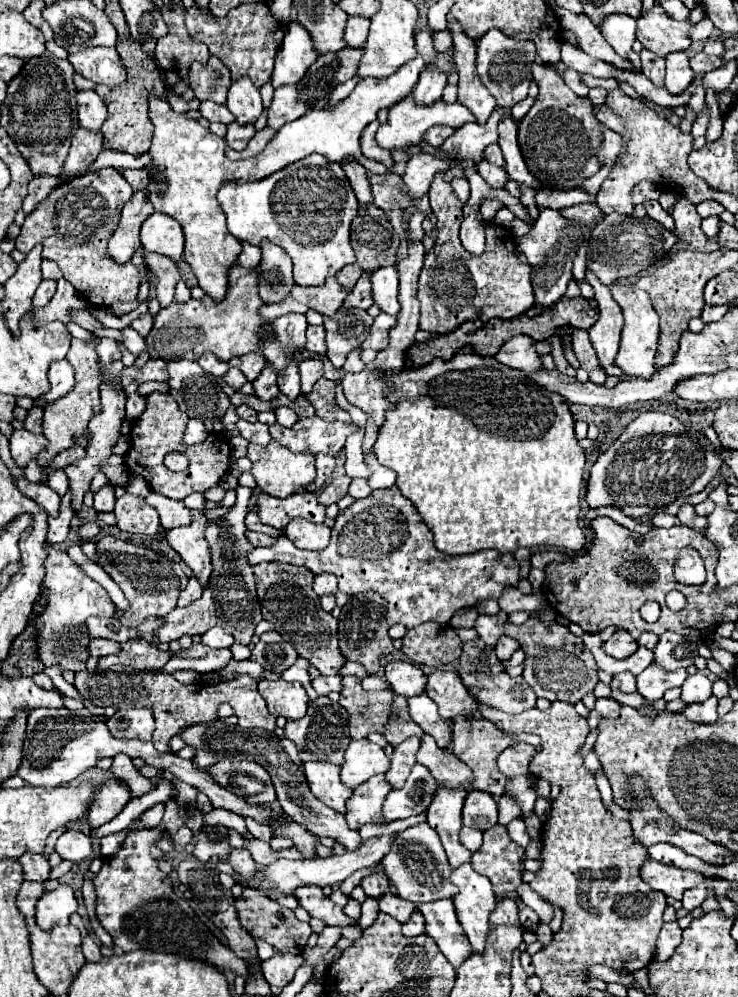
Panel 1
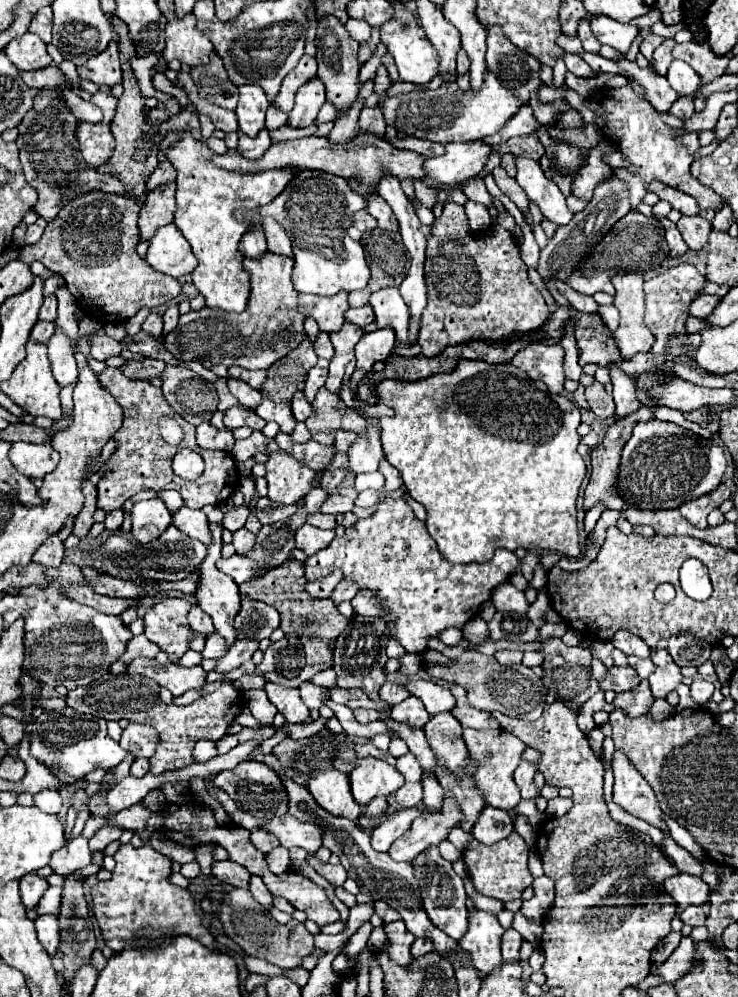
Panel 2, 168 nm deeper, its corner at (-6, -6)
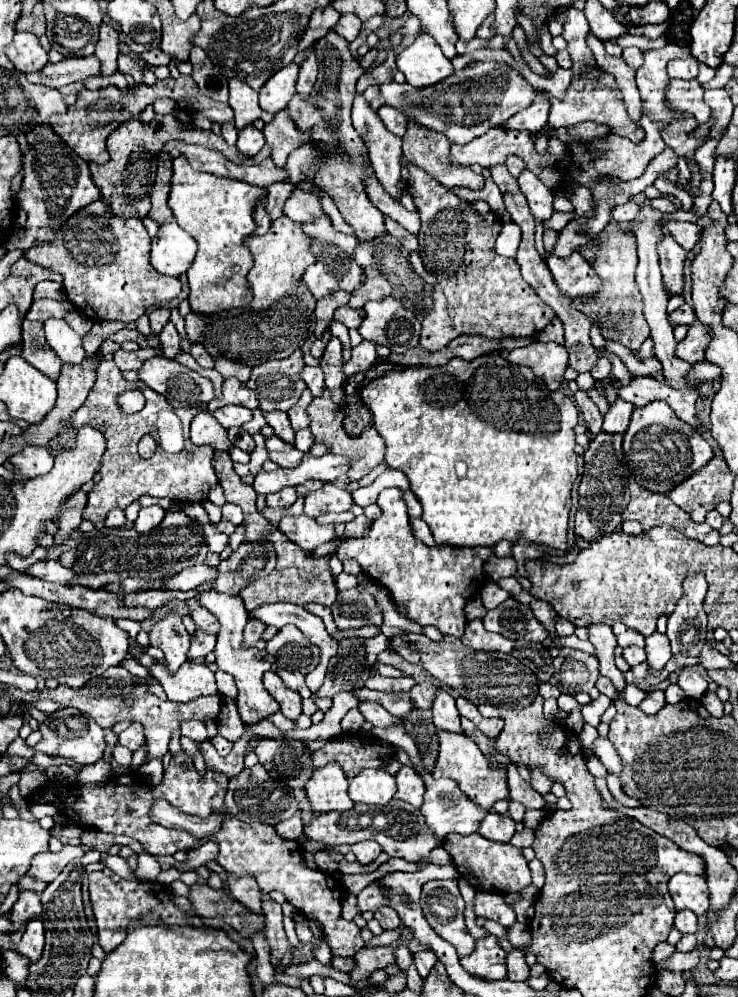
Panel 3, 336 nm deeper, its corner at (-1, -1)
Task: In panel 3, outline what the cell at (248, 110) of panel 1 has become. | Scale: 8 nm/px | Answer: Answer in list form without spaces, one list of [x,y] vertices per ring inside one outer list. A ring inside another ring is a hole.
[[[230,79],[230,107],[234,109],[236,129],[242,129],[246,125],[252,125],[256,119],[260,119],[262,109],[258,105],[258,91],[254,91],[248,83]]]

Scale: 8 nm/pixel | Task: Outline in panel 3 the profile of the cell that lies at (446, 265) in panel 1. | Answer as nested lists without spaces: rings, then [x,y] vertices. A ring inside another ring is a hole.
[[[402,157],[402,165],[406,165],[406,169],[410,171],[410,177],[408,177],[408,193],[412,195],[414,205],[416,205],[420,217],[422,217],[422,227],[420,227],[420,233],[418,233],[420,257],[422,257],[422,261],[424,261],[424,267],[426,267],[430,273],[434,273],[434,275],[438,277],[438,283],[434,285],[434,307],[432,307],[432,313],[428,313],[428,315],[422,317],[420,347],[424,347],[424,349],[428,349],[428,351],[440,351],[440,349],[444,349],[452,339],[456,339],[456,337],[460,337],[460,335],[482,335],[482,337],[488,337],[488,339],[502,339],[502,337],[536,337],[536,335],[538,335],[538,333],[556,317],[556,313],[552,311],[552,307],[544,305],[544,301],[540,301],[540,297],[536,297],[534,289],[522,279],[520,269],[518,269],[518,265],[516,265],[516,259],[500,257],[500,255],[494,251],[494,241],[496,241],[496,237],[498,237],[498,233],[500,233],[500,229],[502,229],[500,217],[498,217],[496,213],[492,213],[492,211],[490,211],[490,213],[484,213],[484,215],[478,213],[470,203],[460,201],[448,187],[440,185],[440,183],[438,183],[432,175],[428,175],[424,169],[416,167],[414,163],[404,161],[404,157]]]

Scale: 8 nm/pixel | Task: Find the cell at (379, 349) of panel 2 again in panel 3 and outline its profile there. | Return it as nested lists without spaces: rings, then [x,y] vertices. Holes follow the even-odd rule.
[[[362,341],[358,347],[352,347],[352,357],[344,365],[346,375],[354,375],[360,371],[368,371],[372,365],[376,365],[378,353],[376,353],[376,343],[372,341]]]

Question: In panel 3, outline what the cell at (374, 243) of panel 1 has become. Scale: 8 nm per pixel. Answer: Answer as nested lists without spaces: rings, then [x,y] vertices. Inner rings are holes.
[[[382,235],[376,241],[360,243],[354,251],[354,259],[366,273],[366,283],[358,291],[352,293],[352,299],[348,303],[352,309],[362,309],[364,303],[372,299],[382,301],[384,297],[394,297],[394,299],[400,299],[404,307],[416,311],[418,317],[430,311],[432,291],[424,291],[424,281],[416,275],[416,271],[410,265],[410,253],[392,235]]]

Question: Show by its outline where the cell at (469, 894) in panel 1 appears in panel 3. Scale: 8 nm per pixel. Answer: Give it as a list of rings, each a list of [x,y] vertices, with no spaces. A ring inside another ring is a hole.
[[[488,935],[478,939],[476,949],[472,955],[464,957],[460,965],[472,973],[472,977],[488,977],[490,981],[500,981],[506,979],[506,965],[504,965],[504,951],[498,945],[498,937]]]

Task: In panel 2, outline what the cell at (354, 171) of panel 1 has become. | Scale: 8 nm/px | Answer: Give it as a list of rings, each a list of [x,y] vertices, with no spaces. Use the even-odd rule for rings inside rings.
[[[369,194],[367,196],[367,212],[379,222],[379,228],[397,232],[397,220],[391,210],[391,206],[381,198],[381,194]]]

